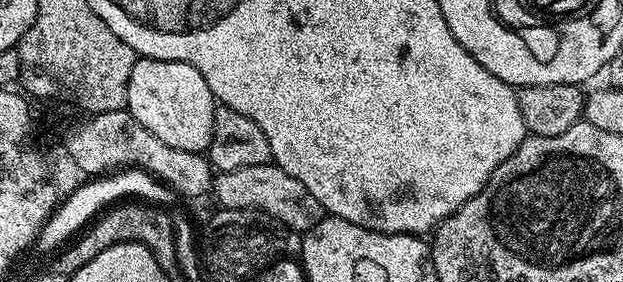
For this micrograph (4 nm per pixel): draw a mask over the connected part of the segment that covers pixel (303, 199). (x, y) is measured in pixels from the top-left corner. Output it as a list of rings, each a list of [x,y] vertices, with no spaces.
[[[275,164],[238,168],[215,175],[211,193],[216,194],[219,205],[225,210],[264,210],[291,230],[307,232],[326,216],[326,211],[298,180],[294,180],[284,169]]]

